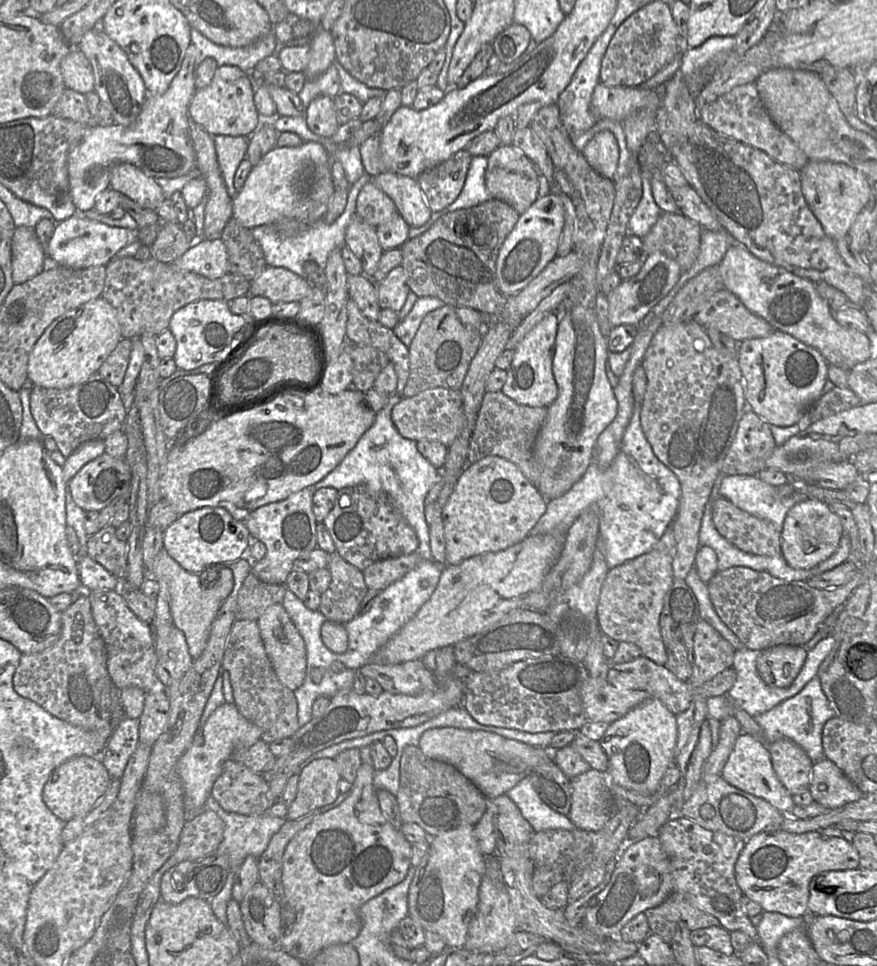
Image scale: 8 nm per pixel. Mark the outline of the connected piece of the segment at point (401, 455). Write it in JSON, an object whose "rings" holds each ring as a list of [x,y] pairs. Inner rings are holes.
{"rings":[[[392,394],[387,404],[376,413],[372,426],[361,436],[354,448],[321,481],[306,487],[312,492],[331,487],[342,490],[356,485],[367,485],[384,492],[396,506],[418,539],[417,553],[424,559],[433,560],[429,527],[425,519],[425,498],[432,486],[441,478],[441,471],[425,459],[417,449],[417,442],[404,438],[391,419],[393,407],[402,396]]]}

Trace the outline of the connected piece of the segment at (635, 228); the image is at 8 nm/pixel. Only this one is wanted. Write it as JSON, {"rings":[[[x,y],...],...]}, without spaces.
{"rings":[[[640,168],[642,181],[642,196],[638,206],[631,215],[627,224],[627,235],[643,238],[663,213],[652,193],[650,174]]]}

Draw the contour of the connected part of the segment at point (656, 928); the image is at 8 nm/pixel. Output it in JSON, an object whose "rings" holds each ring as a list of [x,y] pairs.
{"rings":[[[679,892],[671,893],[660,905],[644,911],[650,933],[670,944],[677,924],[683,921],[690,932],[712,926],[721,926],[714,916],[700,910]]]}

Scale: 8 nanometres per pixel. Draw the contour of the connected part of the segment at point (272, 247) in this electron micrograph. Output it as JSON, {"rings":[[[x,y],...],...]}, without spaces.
{"rings":[[[364,173],[356,182],[350,185],[345,208],[332,223],[320,220],[309,229],[289,237],[280,236],[272,224],[252,228],[251,233],[262,249],[267,266],[286,268],[303,278],[305,278],[303,265],[306,261],[313,261],[324,269],[330,252],[336,248],[341,249],[345,245],[346,229],[355,215],[357,196],[362,187],[372,178]]]}

